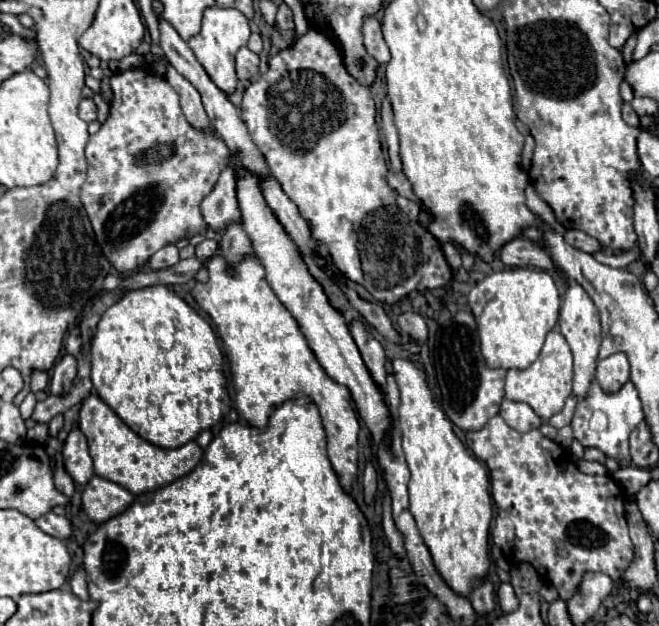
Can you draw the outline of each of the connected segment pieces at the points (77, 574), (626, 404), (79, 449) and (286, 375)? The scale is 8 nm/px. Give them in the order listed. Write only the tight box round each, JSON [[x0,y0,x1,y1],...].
[[69,566,89,600],[571,380,643,462],[63,430,93,484],[193,254,359,490]]

